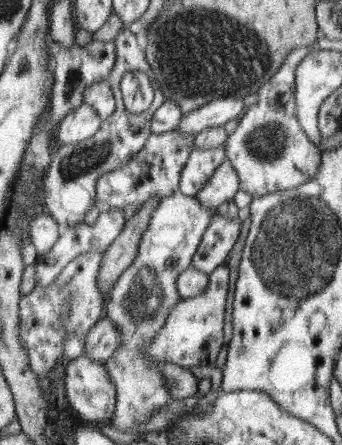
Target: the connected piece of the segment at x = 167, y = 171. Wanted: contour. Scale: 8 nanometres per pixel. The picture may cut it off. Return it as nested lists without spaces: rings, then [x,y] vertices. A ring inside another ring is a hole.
[[[179,129],[163,132],[161,135],[151,134],[147,137],[145,145],[131,157],[131,161],[123,167],[105,173],[97,179],[96,199],[94,205],[101,213],[110,212],[112,209],[123,209],[127,205],[142,206],[149,198],[165,198],[178,191],[180,175],[185,167],[190,152],[195,148],[196,136],[187,133],[183,135]]]

